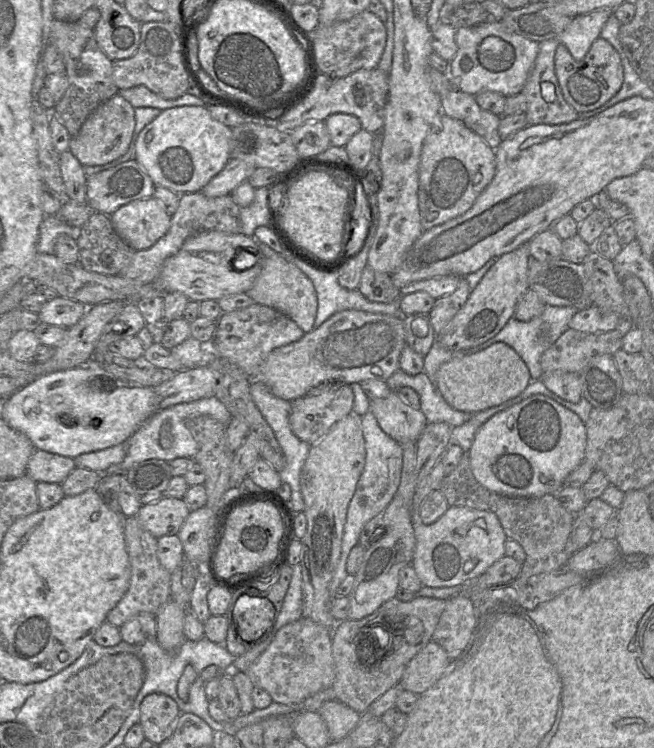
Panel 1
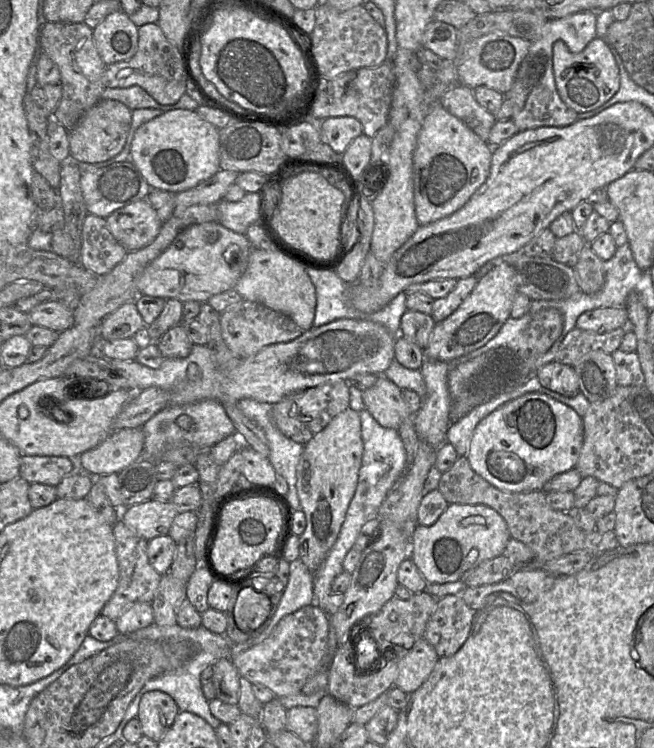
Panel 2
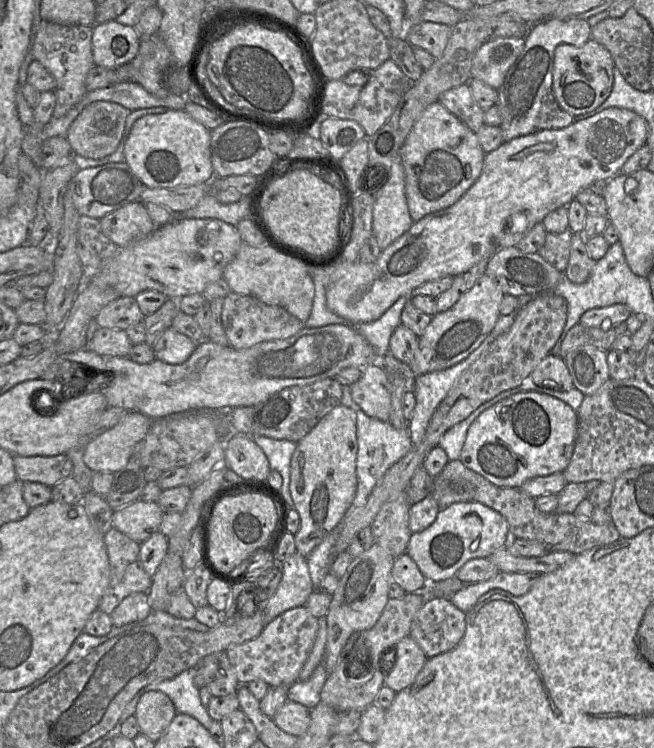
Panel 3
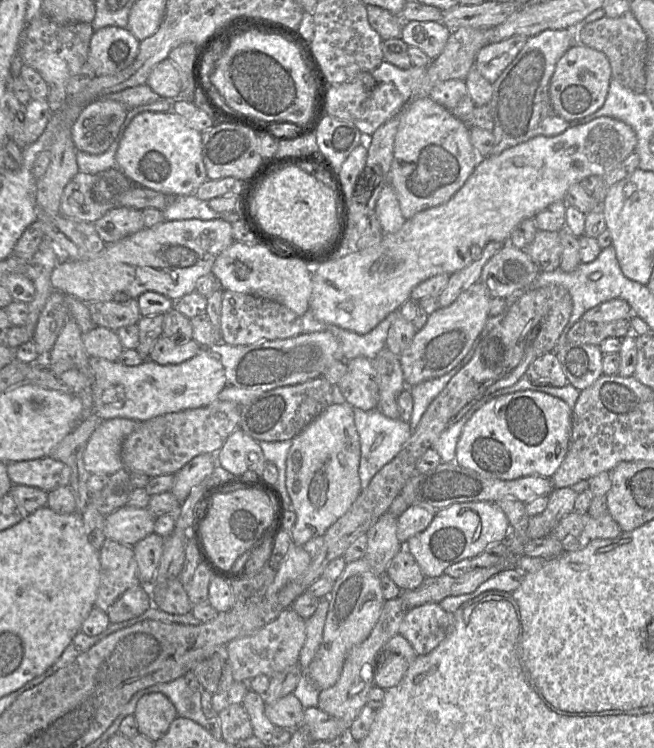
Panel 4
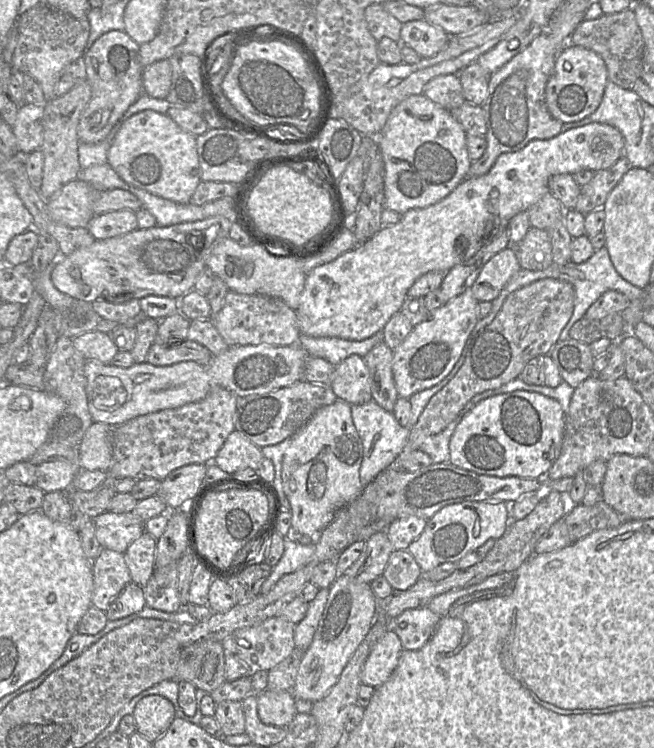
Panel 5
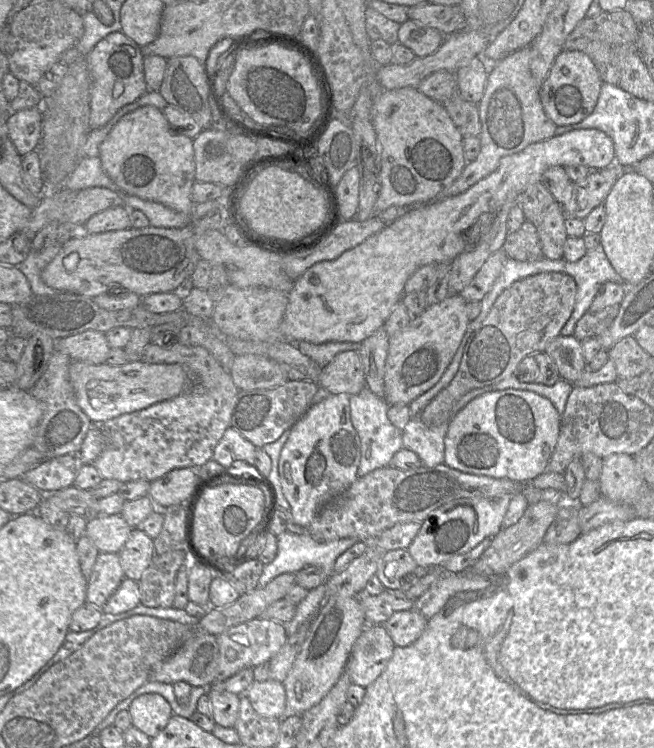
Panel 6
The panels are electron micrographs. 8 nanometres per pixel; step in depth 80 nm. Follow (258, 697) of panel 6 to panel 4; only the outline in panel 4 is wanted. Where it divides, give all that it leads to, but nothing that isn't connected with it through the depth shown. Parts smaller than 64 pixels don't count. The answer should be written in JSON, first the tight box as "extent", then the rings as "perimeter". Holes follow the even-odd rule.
{"extent":[265,692,305,730],"perimeter":[[[293,692],[271,704],[265,704],[267,718],[279,727],[295,730],[303,725],[305,708]]]}

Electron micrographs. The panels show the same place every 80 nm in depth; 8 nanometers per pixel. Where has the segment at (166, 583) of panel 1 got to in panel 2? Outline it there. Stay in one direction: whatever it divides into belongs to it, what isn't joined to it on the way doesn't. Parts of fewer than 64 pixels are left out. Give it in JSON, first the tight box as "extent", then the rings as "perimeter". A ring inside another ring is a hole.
{"extent":[101,519,162,621],"perimeter":[[[118,519],[113,525],[113,534],[116,544],[119,580],[116,590],[101,610],[101,615],[115,621],[126,609],[136,602],[151,603],[162,575],[149,563],[147,556],[148,541],[146,539],[138,536],[121,519]]]}

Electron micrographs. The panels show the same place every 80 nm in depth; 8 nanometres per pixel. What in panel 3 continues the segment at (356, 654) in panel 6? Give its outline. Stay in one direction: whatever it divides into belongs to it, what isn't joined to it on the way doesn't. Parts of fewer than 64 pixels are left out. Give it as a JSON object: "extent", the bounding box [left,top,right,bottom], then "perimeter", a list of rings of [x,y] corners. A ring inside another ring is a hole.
{"extent":[380,637,427,692],"perimeter":[[[410,637],[401,639],[394,648],[386,652],[380,664],[386,673],[384,686],[399,692],[410,686],[424,667],[427,657],[418,644]],[[394,653],[394,665],[389,670]]]}

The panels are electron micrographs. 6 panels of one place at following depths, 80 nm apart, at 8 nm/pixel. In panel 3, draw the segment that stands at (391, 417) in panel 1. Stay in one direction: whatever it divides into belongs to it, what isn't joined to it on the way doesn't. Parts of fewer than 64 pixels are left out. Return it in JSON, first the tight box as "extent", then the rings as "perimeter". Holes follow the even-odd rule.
{"extent":[350,364,391,421],"perimeter":[[[378,364],[361,369],[361,377],[350,385],[352,399],[370,417],[389,421],[391,409],[391,382]]]}

